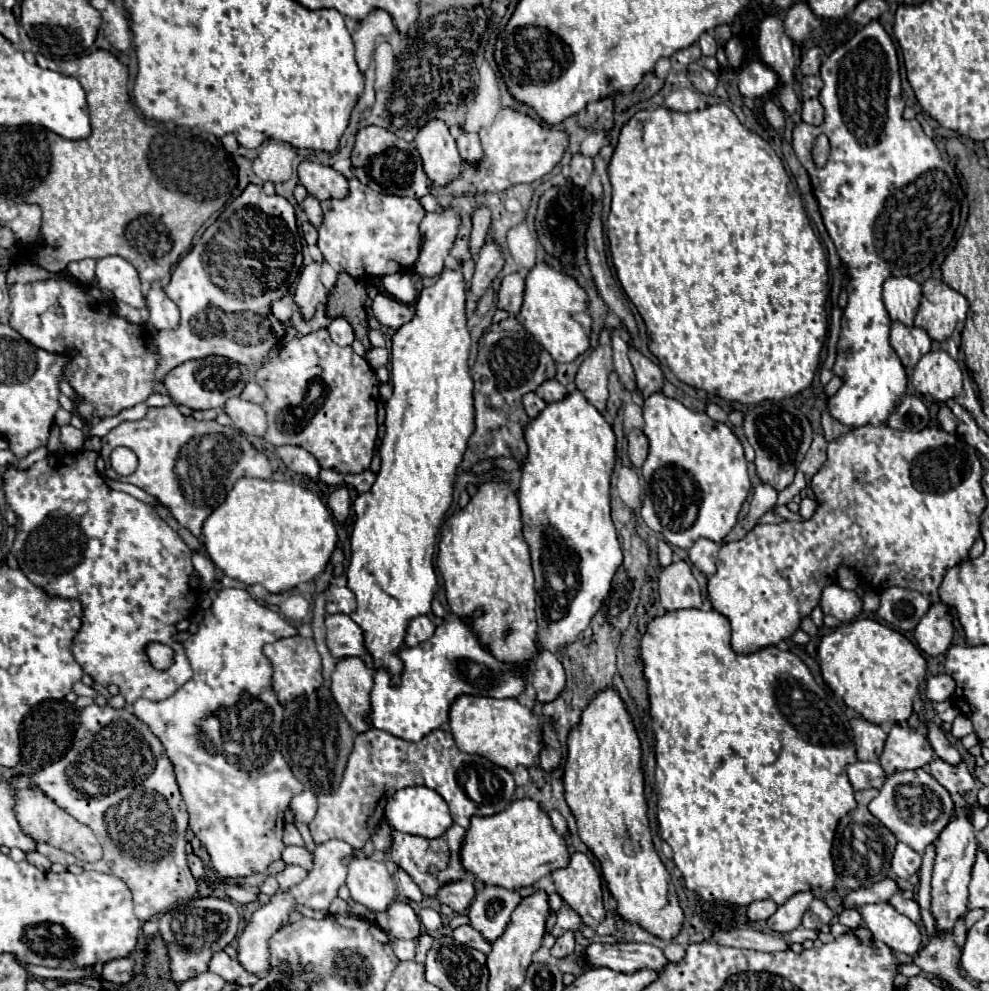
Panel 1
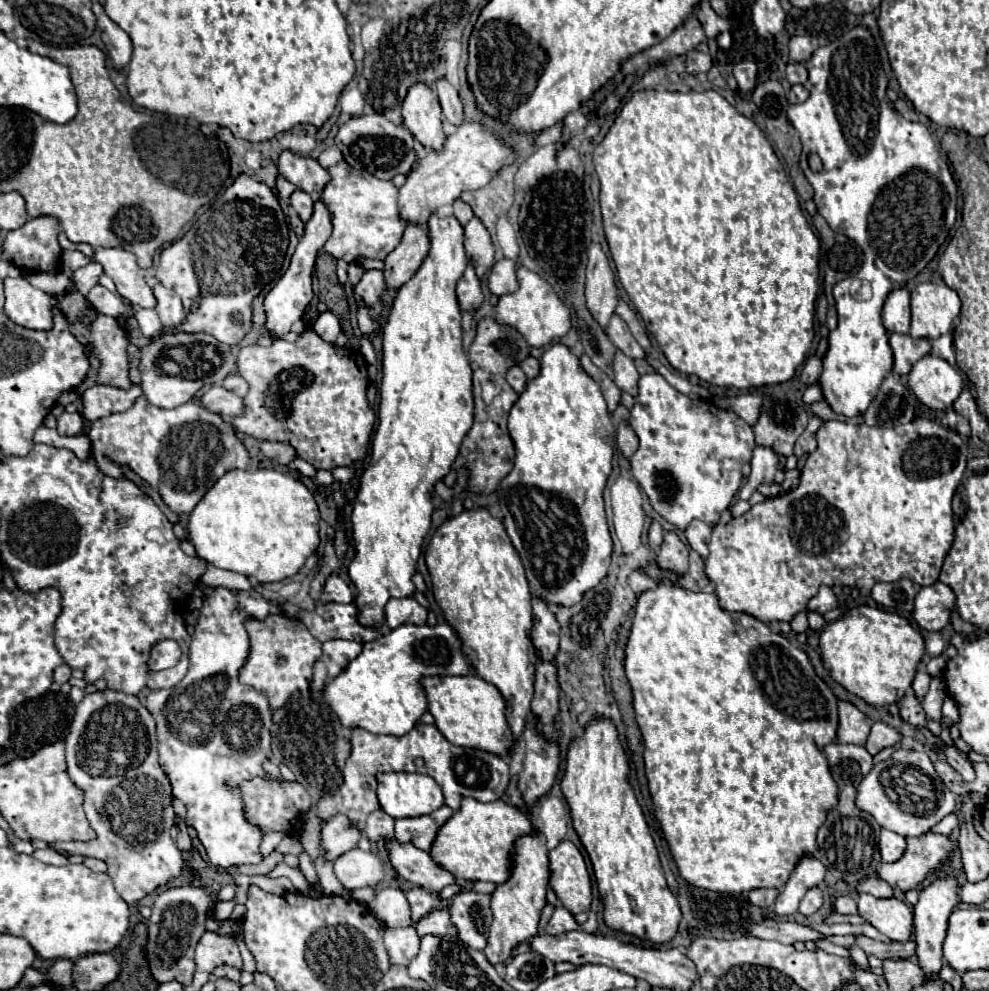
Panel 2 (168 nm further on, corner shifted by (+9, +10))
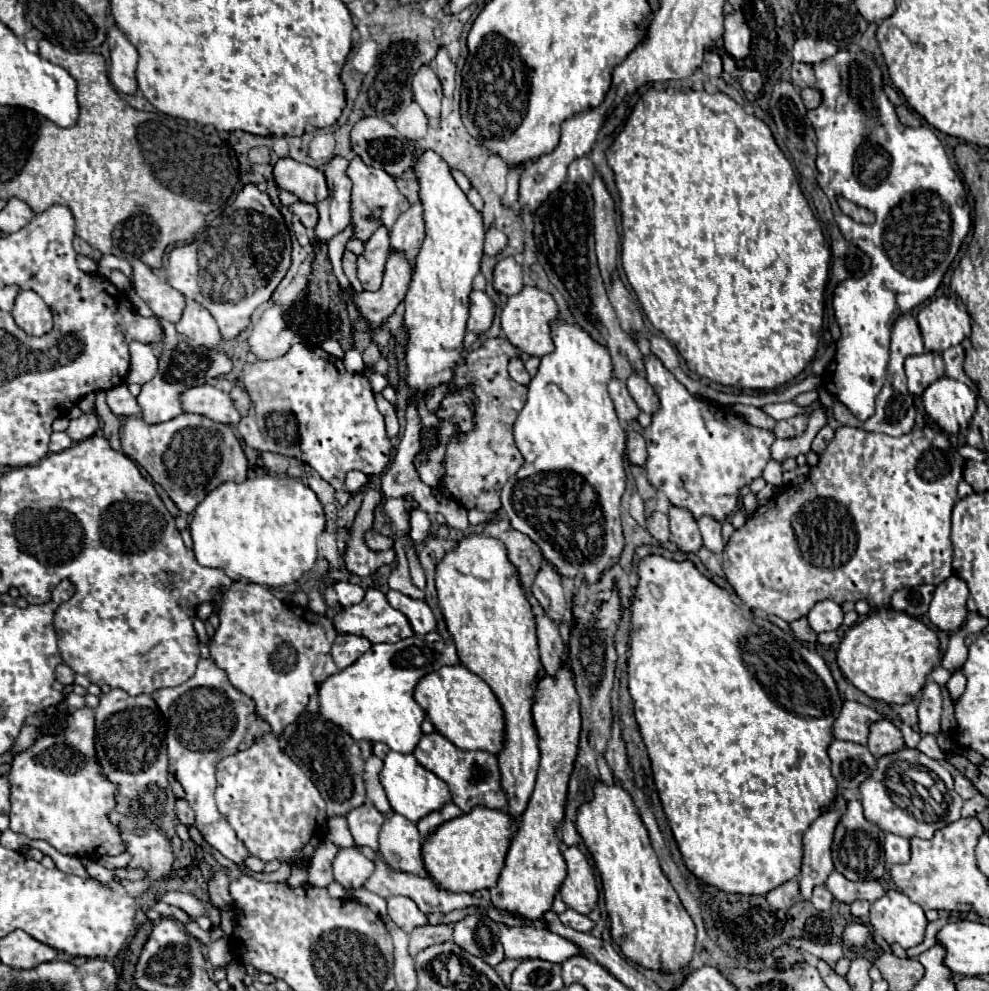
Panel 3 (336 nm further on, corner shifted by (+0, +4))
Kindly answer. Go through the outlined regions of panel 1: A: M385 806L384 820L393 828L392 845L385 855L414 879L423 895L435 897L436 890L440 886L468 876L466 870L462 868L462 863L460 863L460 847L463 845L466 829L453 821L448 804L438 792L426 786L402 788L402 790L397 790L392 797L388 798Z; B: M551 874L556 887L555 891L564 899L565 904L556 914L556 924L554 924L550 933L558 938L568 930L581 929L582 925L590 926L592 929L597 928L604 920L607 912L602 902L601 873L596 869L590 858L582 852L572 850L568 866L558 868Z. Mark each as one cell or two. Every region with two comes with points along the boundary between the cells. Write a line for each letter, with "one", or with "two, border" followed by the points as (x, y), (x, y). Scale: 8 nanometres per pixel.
A: two, border (453, 821), (436, 837), (425, 837), (423, 835), (393, 830)
B: two, border (565, 904), (579, 915), (583, 924)

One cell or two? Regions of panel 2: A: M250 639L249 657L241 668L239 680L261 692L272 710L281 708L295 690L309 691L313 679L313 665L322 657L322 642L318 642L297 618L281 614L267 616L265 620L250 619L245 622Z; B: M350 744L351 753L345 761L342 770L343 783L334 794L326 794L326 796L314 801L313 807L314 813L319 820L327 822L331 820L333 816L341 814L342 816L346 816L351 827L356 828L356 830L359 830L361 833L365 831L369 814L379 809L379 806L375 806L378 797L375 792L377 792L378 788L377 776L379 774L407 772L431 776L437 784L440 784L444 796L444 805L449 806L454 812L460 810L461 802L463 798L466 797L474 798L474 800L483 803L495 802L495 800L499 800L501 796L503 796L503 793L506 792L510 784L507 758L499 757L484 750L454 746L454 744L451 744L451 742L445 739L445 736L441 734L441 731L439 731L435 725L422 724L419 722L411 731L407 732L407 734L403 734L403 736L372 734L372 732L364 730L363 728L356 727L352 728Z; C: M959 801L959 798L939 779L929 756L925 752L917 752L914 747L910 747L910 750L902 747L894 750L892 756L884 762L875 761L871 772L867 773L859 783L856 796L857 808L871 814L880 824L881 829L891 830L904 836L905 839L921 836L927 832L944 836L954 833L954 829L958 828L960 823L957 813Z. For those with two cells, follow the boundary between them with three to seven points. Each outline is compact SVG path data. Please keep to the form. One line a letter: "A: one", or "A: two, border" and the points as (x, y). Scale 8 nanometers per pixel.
A: one
B: one
C: two, border (956, 812), (948, 813), (927, 831)

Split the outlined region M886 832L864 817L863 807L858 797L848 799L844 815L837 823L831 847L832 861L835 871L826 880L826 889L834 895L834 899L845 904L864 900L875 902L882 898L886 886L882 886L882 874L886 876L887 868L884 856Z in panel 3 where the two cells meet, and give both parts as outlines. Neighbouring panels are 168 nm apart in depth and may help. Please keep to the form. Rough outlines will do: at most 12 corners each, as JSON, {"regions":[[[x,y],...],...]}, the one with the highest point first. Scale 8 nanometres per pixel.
{"regions":[[[848,799],[833,834],[835,871],[884,880],[884,830]],[[832,871],[826,889],[845,904],[882,898],[882,880],[853,881]]]}

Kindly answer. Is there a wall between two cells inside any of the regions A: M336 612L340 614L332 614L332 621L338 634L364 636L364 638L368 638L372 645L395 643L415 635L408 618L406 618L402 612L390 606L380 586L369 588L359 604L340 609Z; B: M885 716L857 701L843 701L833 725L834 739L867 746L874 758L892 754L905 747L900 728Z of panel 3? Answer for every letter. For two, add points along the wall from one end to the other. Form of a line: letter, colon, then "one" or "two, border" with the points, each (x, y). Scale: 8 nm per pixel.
A: one
B: two, border (885, 717), (874, 721), (870, 725), (865, 744)

